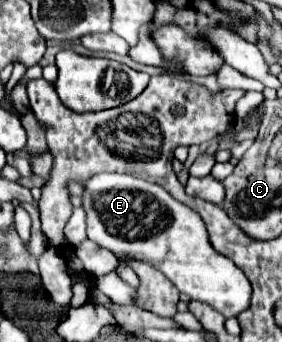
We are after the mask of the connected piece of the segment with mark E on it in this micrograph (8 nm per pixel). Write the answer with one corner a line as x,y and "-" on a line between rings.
96,174
84,186
82,200
88,238
110,250
118,258
118,266
128,266
126,260
150,264
170,278
180,292
188,294
192,300
210,304
224,318
238,316
250,308
252,286
246,274
210,246
200,216
174,200
158,184
130,174

